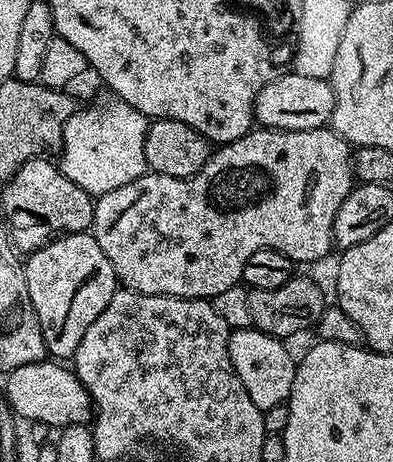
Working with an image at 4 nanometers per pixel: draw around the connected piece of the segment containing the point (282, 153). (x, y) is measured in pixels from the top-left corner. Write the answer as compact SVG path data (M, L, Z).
M326 126L316 128L315 130L279 130L278 128L258 127L256 130L250 130L246 136L239 138L230 144L220 145L210 155L209 160L203 166L203 170L199 170L194 176L188 176L186 180L183 178L175 178L174 176L164 176L158 172L149 172L144 176L135 178L135 182L127 182L127 186L119 186L119 190L111 190L107 194L96 197L93 206L93 226L91 234L99 242L99 250L103 250L103 254L107 254L107 258L111 262L111 266L117 275L117 283L120 287L130 288L133 292L139 294L151 294L152 296L182 296L185 300L204 300L212 298L215 294L221 293L223 290L231 290L231 286L242 283L241 275L243 274L243 266L247 266L247 258L251 258L251 254L255 254L264 248L271 250L279 250L279 254L283 254L288 260L296 262L298 265L309 264L312 260L321 260L328 254L329 248L334 247L333 243L333 227L335 226L335 214L339 214L339 206L343 206L343 198L347 198L347 194L355 187L355 177L353 174L353 157L351 155L351 146L332 127Z

